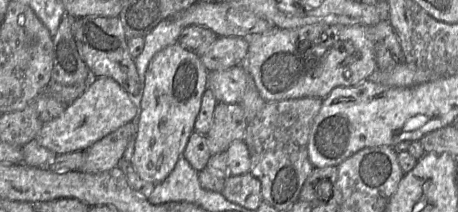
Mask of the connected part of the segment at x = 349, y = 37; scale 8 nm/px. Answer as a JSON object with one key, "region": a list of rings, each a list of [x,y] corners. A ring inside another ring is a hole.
{"region":[[[317,23],[295,29],[273,27],[265,33],[247,39],[249,50],[245,59],[245,68],[266,103],[304,97],[324,99],[336,87],[356,86],[373,79],[378,73],[370,26]]]}

